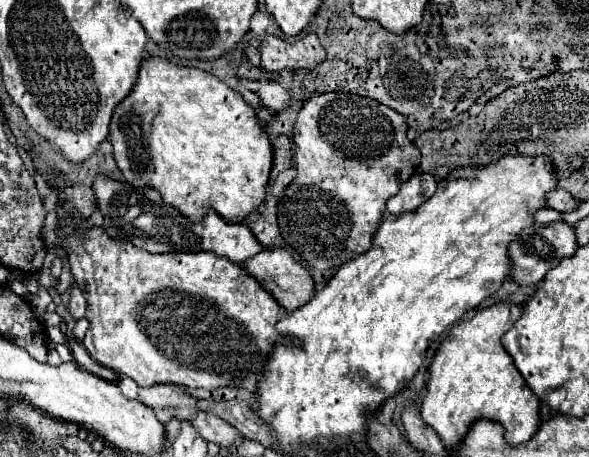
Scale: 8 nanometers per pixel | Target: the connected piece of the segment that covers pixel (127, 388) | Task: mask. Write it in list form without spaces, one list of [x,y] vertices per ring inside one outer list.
[[[120,375],[118,387],[120,387],[120,391],[124,393],[124,397],[128,397],[128,399],[136,399],[136,397],[138,397],[138,385],[136,385],[136,381],[132,381],[130,377]]]

